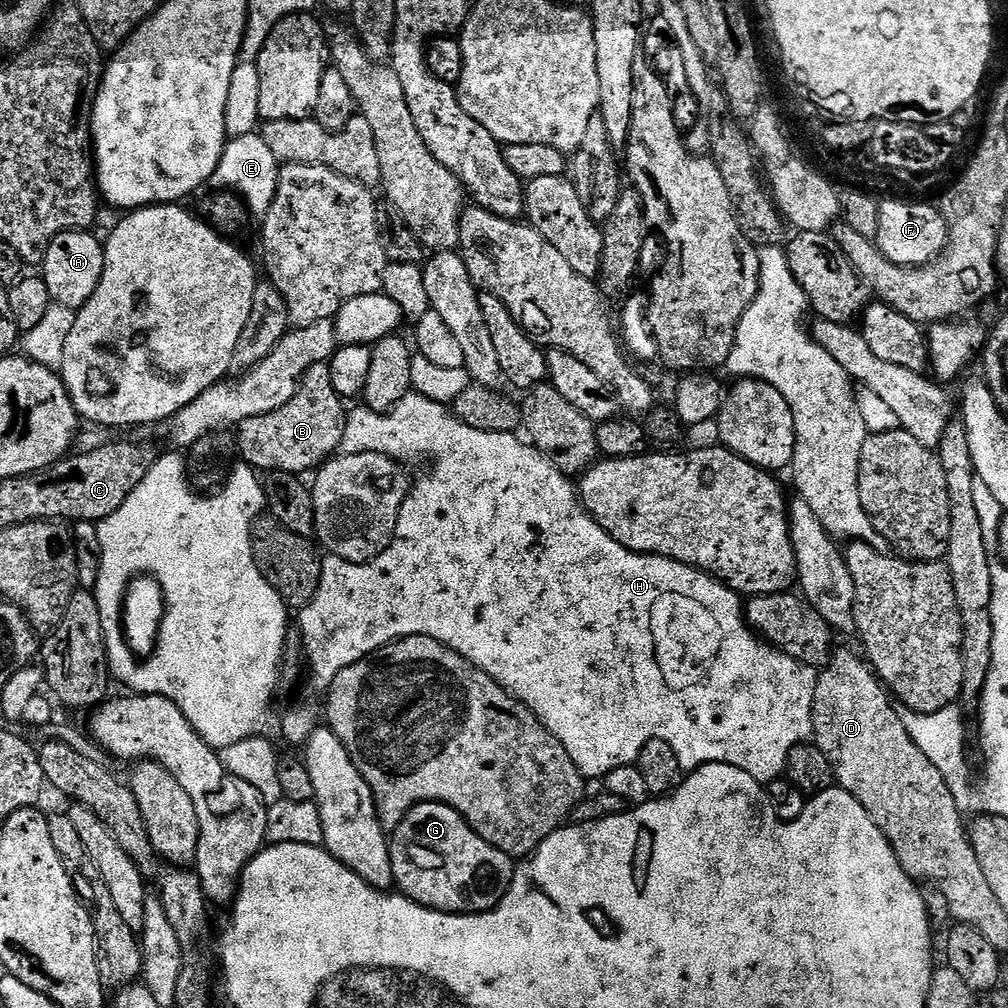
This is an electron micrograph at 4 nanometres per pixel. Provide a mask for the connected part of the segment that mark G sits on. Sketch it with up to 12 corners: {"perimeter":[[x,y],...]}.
{"perimeter":[[445,804],[391,833],[395,887],[423,908],[492,911],[513,857]]}

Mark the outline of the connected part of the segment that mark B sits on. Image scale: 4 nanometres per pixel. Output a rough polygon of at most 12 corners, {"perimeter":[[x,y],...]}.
{"perimeter":[[328,362],[234,432],[243,463],[305,474],[337,455],[346,404]]}

